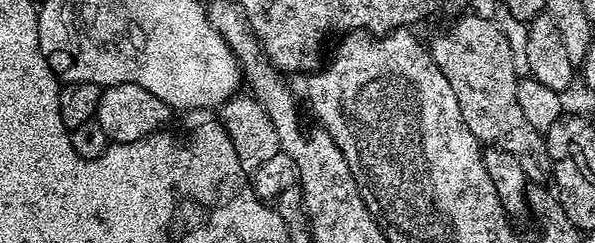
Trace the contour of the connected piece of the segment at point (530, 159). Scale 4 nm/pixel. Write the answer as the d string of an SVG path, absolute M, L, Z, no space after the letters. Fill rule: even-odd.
M463 17L455 21L444 33L436 35L429 41L433 63L449 79L449 87L453 87L453 95L457 95L457 103L461 107L461 119L465 119L465 127L473 131L473 135L484 146L501 151L509 151L517 163L525 171L528 182L539 183L543 176L552 172L551 156L547 154L547 143L544 134L538 133L521 115L521 107L517 104L517 83L519 78L513 71L512 56L509 49L509 40L499 30L494 20L486 21L483 17Z

